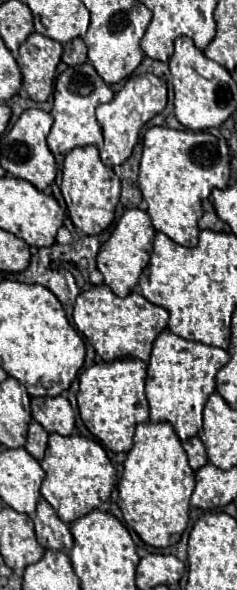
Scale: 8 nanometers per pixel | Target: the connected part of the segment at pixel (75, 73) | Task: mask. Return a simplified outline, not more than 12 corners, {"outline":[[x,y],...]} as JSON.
{"outline":[[91,63],[55,83],[53,155],[103,143],[95,107],[113,91]]}

